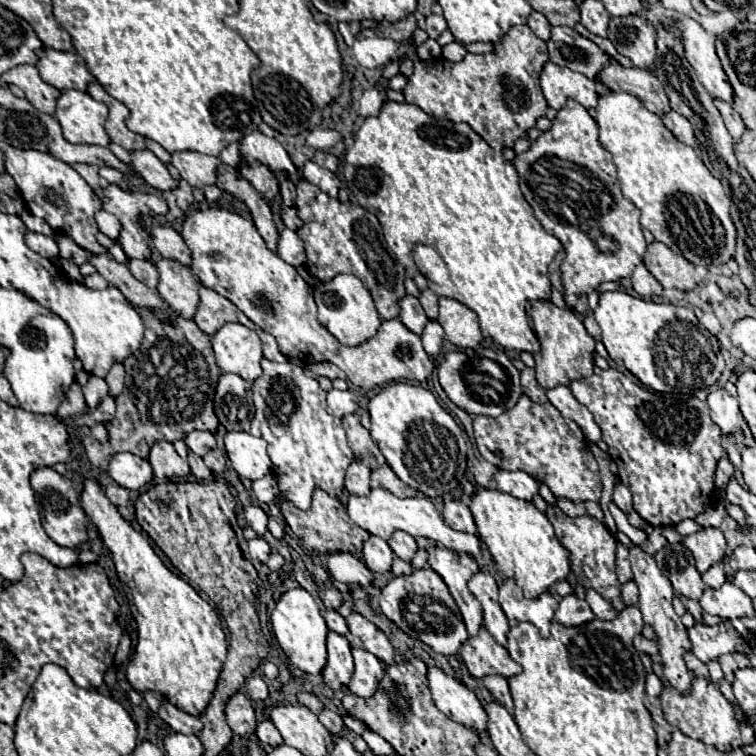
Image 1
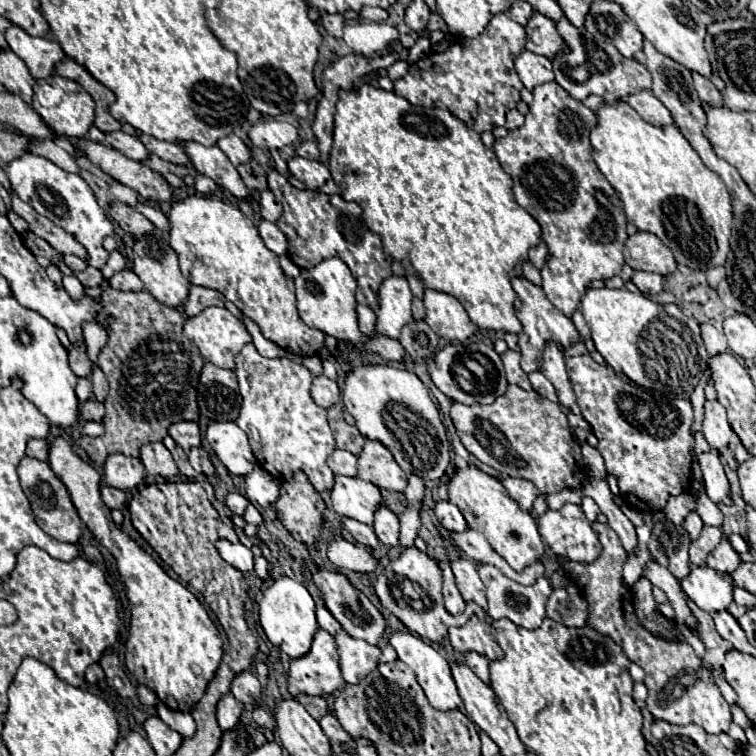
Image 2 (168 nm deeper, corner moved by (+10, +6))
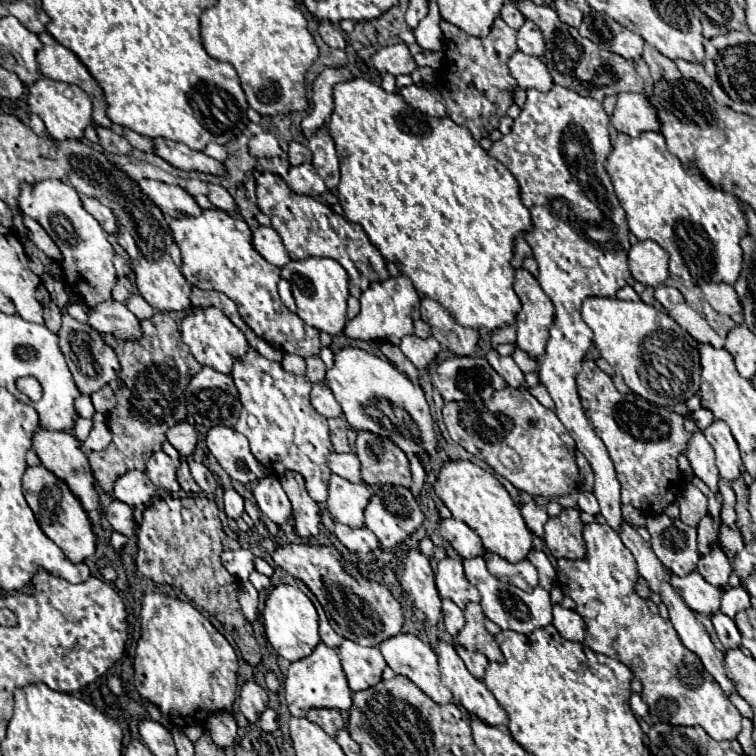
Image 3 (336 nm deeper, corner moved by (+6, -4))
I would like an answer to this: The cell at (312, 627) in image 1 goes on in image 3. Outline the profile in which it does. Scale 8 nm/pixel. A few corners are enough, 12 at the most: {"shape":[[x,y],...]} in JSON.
{"shape":[[300,588],[266,598],[268,642],[290,662],[320,642],[316,608]]}

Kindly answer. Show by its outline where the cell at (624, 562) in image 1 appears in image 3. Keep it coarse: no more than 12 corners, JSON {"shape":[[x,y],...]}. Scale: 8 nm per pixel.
{"shape":[[608,524],[558,560],[584,642],[626,664],[650,714],[740,734],[740,712],[658,606]]}

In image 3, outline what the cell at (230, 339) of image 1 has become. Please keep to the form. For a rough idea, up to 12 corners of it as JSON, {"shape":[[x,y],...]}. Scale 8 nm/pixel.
{"shape":[[218,308],[192,310],[182,342],[202,366],[232,372],[250,346]]}

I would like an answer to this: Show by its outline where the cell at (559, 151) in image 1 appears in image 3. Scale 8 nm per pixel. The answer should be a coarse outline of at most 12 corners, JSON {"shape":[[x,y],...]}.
{"shape":[[528,90],[488,154],[518,180],[556,316],[538,378],[620,532],[620,484],[576,390],[580,310],[626,284],[600,102]]}

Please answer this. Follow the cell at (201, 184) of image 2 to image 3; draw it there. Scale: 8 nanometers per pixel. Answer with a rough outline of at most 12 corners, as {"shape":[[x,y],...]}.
{"shape":[[208,184],[208,198],[216,208],[234,208],[232,196],[216,184]]}

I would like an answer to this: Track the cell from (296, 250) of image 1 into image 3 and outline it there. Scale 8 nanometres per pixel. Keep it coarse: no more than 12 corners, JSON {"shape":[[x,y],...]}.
{"shape":[[258,226],[252,244],[270,264],[290,256],[274,228]]}

